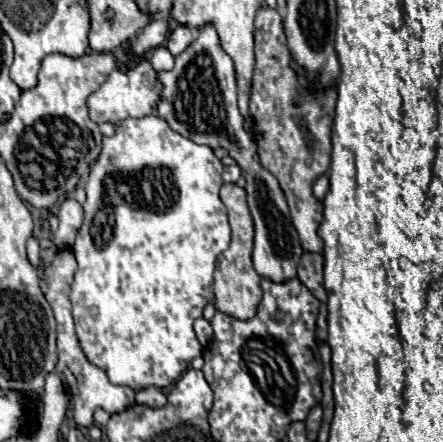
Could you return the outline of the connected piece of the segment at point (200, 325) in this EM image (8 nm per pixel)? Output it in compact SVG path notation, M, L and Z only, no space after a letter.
M198 318L194 322L194 332L196 332L196 338L200 340L200 344L208 346L208 340L212 340L212 326L206 318Z

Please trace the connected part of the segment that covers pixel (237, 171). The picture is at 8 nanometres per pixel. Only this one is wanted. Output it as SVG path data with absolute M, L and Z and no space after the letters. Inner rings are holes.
M237 164L224 168L222 179L225 183L237 183L242 184L241 169Z

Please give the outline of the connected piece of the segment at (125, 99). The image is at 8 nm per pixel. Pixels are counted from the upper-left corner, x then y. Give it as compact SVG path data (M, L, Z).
M144 58L134 62L124 72L116 68L108 80L102 84L102 92L106 92L106 120L116 122L124 118L140 118L156 112L156 102L160 98L162 84L158 80L158 72L152 68L152 64Z

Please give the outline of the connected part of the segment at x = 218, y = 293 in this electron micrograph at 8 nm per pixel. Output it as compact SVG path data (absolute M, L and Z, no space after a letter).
M224 184L220 190L220 198L224 206L228 208L228 220L232 228L232 242L226 254L218 258L218 266L214 272L214 306L216 310L238 318L238 320L250 320L256 316L258 304L262 300L262 288L260 288L260 276L256 274L252 266L252 240L254 240L254 224L252 216L246 204L246 190L238 184Z

